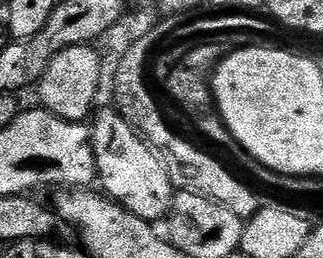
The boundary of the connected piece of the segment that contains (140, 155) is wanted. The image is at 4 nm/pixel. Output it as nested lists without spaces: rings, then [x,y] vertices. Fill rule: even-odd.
[[[114,108],[96,112],[91,130],[91,146],[95,152],[95,171],[102,192],[116,205],[152,223],[159,223],[171,211],[171,198],[177,190],[171,184],[166,164],[126,119]]]

